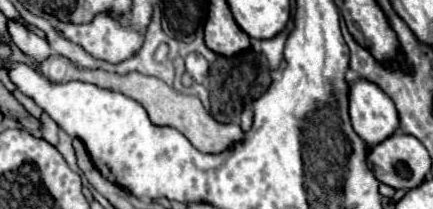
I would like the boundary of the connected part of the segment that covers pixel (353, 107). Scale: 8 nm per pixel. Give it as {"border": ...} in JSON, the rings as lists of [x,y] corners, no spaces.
{"border":[[[366,79],[348,83],[348,113],[354,131],[368,143],[376,145],[398,129],[398,113],[392,99]]]}

